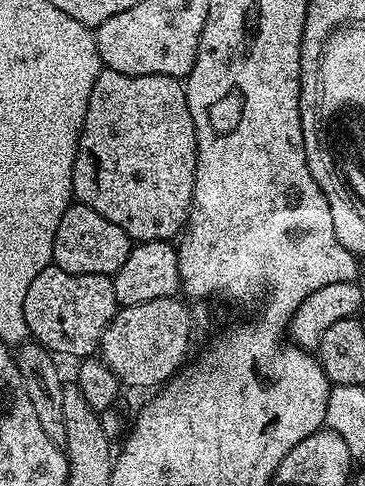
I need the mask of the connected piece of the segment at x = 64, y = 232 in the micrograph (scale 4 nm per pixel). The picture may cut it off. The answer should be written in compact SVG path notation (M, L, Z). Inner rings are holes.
M79 203L68 206L68 210L58 219L58 231L54 231L53 262L67 273L85 273L86 275L114 275L126 263L130 251L134 248L131 237L118 227L118 223L110 223L110 219L102 219L98 211Z

